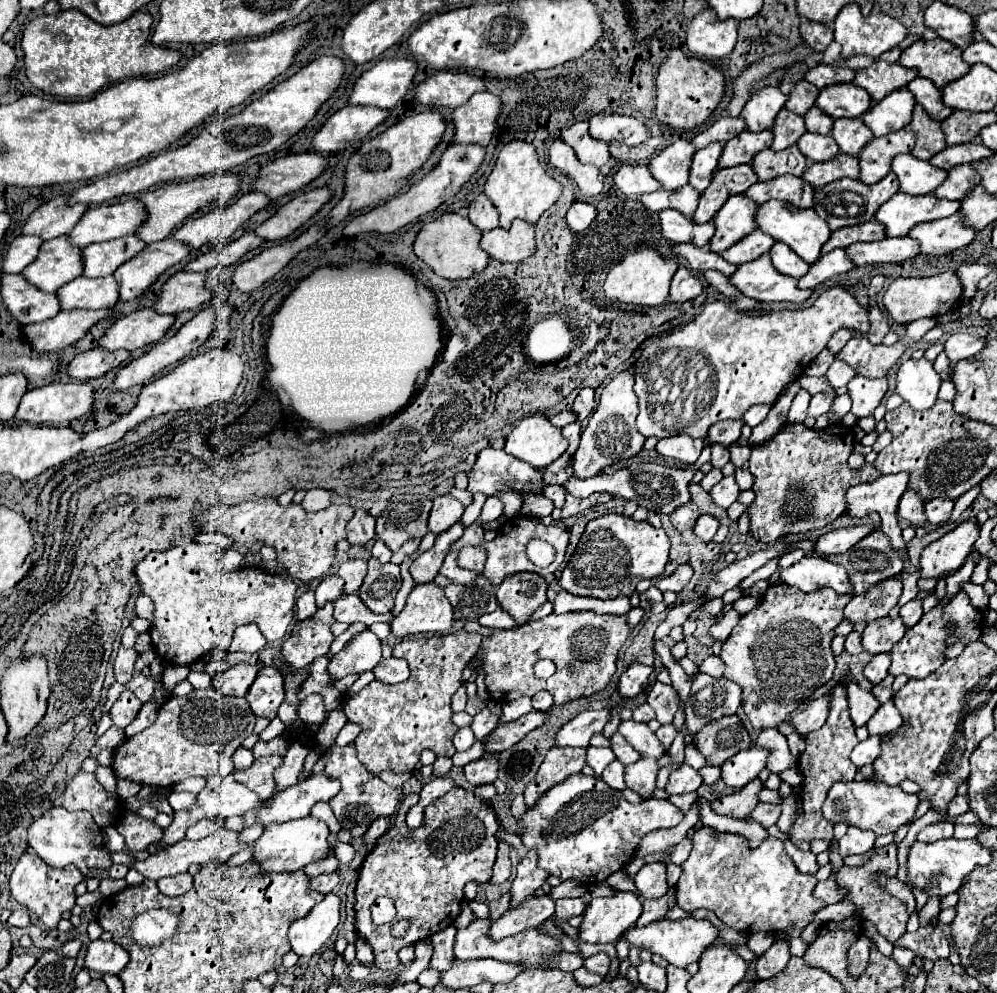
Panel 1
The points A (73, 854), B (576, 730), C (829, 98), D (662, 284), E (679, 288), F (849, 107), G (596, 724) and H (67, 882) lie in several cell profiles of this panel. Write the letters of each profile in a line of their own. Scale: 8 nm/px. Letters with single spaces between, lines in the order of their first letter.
A
B G
C F
D
E
H

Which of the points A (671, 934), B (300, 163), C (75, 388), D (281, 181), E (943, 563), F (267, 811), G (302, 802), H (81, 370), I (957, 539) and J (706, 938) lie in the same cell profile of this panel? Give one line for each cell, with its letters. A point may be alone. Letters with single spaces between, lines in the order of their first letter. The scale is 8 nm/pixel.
A J
B D
C
E I
F G
H

